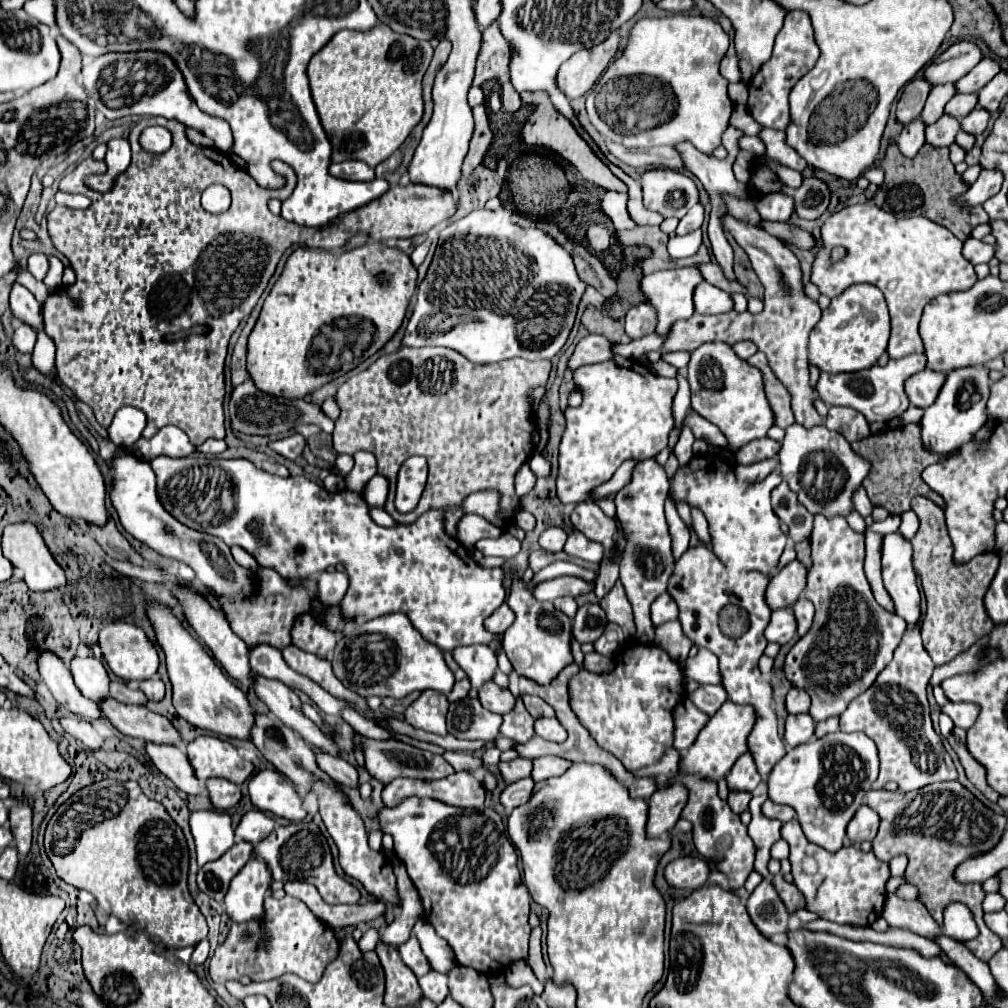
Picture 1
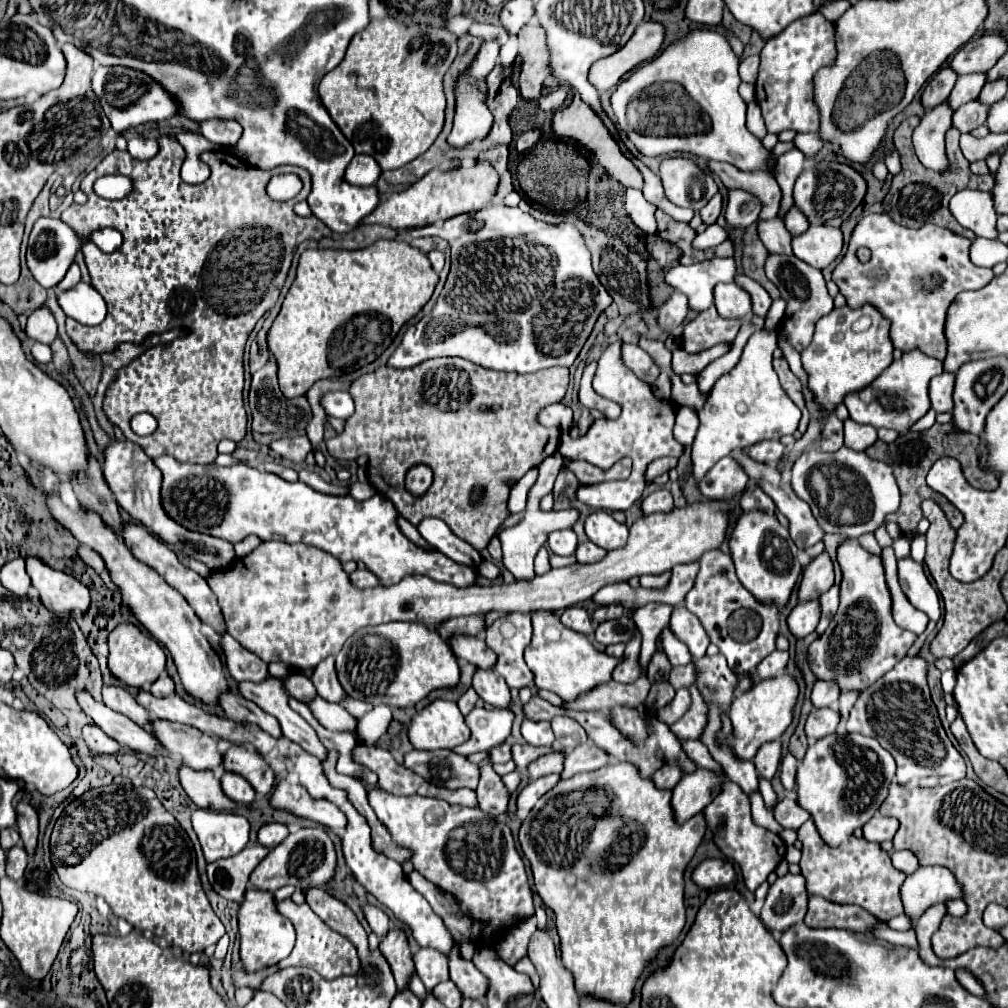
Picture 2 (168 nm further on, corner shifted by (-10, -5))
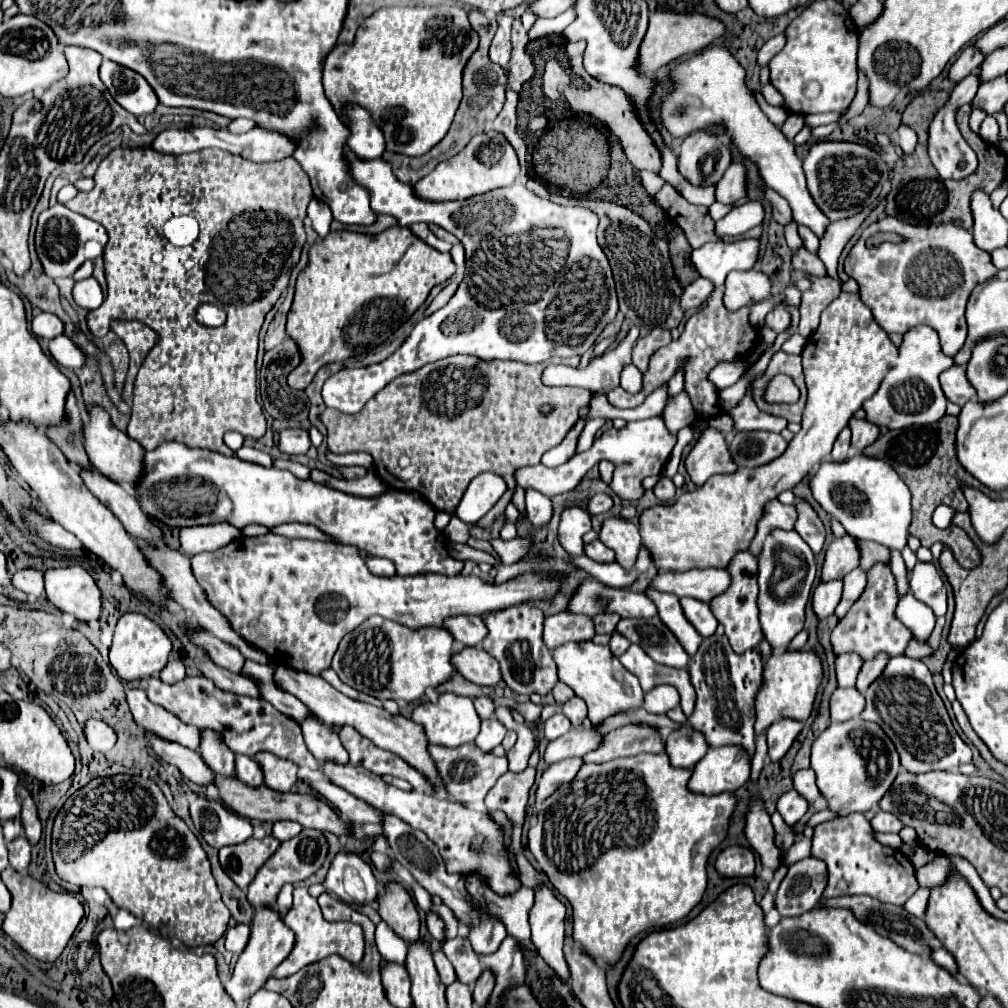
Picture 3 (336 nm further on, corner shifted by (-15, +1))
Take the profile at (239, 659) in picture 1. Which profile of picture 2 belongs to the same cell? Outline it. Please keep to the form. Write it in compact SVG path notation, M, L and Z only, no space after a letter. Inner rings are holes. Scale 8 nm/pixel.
M125 523L123 529L121 529L121 537L123 537L125 545L131 549L131 553L135 553L135 557L139 557L139 561L151 565L173 589L177 589L177 591L185 597L185 601L195 609L197 617L199 617L203 623L211 625L217 633L223 633L223 631L225 631L223 615L219 613L219 605L217 605L217 601L215 601L215 593L209 589L207 581L205 581L201 575L197 575L195 571L187 569L187 567L177 559L177 555L173 553L173 549L171 549L167 543L163 543L157 535L153 535L149 529L145 529L145 527L139 525L139 523Z

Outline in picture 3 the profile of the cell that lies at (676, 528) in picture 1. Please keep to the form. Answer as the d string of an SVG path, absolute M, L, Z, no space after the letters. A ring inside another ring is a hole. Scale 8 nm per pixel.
M692 569L684 573L658 573L646 589L658 589L662 593L674 593L676 597L694 597L698 601L710 601L726 591L730 575L724 569Z

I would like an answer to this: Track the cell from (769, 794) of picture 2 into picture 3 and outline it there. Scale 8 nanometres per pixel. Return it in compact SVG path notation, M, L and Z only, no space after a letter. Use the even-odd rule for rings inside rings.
M775 811L770 818L772 825L774 825L774 829L776 829L776 843L778 843L778 847L782 849L782 855L784 855L784 851L794 843L792 829L784 823L784 819L782 819L778 811Z

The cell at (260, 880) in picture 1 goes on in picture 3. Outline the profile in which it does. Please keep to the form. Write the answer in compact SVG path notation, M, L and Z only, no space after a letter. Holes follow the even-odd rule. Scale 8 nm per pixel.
M268 905L258 907L256 913L254 913L254 919L252 919L252 931L250 931L246 951L238 957L234 973L232 973L232 979L226 983L228 995L236 1003L248 1001L266 983L266 979L272 975L274 967L278 963L282 963L290 955L294 943L296 943L296 933L284 923L282 915L276 909L268 907Z

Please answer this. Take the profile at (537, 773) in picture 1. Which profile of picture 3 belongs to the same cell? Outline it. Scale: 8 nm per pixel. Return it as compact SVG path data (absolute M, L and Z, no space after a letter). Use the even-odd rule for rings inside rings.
M628 725L620 727L608 733L608 739L600 743L596 751L590 751L584 755L584 763L606 763L618 757L632 757L638 753L660 753L664 749L664 741L658 731L654 731L650 725Z

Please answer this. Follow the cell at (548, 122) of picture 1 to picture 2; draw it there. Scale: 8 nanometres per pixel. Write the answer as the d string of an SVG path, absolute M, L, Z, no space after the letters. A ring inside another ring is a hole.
M575 93L573 101L567 105L567 107L559 107L555 111L555 117L553 117L553 131L559 135L559 137L571 137L579 143L583 143L589 151L593 151L597 155L597 161L601 167L605 167L605 171L617 179L621 185L625 187L635 187L635 189L641 189L643 187L643 175L639 173L639 169L633 165L633 161L629 161L623 153L621 153L621 147L619 143L611 137L609 129L605 127L605 123L601 121L601 117L585 103L581 101L581 97Z

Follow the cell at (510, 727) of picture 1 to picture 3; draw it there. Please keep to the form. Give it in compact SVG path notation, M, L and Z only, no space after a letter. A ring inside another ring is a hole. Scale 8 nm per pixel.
M556 713L556 715L552 715L550 719L544 721L544 739L548 739L548 741L558 739L560 735L568 733L570 729L572 729L570 721L562 713Z

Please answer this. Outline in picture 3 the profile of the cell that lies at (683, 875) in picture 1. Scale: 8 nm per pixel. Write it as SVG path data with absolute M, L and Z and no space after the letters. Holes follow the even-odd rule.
M732 845L718 853L714 867L722 877L748 877L754 873L756 861L750 849Z

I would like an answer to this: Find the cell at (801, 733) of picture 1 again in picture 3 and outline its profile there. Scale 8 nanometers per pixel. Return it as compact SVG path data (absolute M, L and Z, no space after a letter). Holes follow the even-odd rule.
M854 687L850 689L836 689L830 697L830 721L848 721L856 719L864 709L864 695L858 693Z

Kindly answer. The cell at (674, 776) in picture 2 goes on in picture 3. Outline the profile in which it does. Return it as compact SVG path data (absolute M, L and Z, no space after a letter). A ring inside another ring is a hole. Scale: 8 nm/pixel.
M686 725L678 731L672 731L666 737L664 751L666 751L672 767L692 769L694 763L698 763L706 755L708 745L706 745L702 733L694 731L690 725Z

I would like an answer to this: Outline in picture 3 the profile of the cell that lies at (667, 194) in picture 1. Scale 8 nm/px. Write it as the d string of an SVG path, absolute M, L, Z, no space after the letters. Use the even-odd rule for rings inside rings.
M716 129L688 135L678 153L678 171L696 187L716 185L730 165L730 145Z

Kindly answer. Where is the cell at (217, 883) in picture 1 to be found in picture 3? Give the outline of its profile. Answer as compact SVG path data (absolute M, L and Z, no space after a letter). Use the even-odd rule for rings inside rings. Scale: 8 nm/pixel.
M272 835L264 839L250 837L244 843L230 845L220 849L220 865L224 873L240 887L246 889L250 881L254 879L256 871L262 867L262 863L278 849L280 841Z

